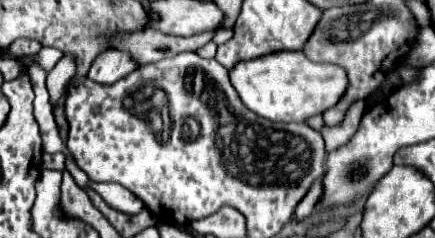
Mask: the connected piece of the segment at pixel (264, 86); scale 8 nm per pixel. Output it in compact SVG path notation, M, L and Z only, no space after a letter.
M288 50L238 62L230 70L230 78L244 106L270 122L306 122L312 116L322 116L324 110L336 106L336 102L344 96L344 90L348 90L348 76L344 68L312 62L304 52Z

